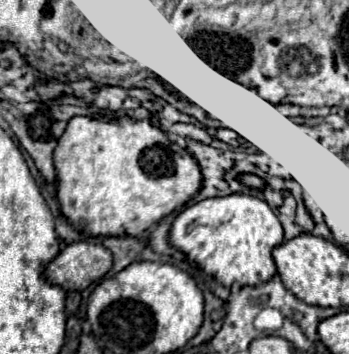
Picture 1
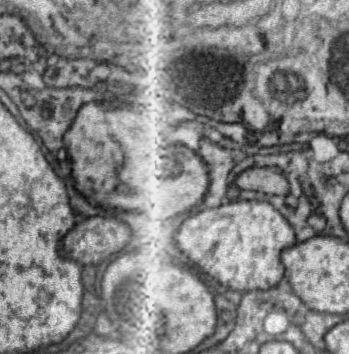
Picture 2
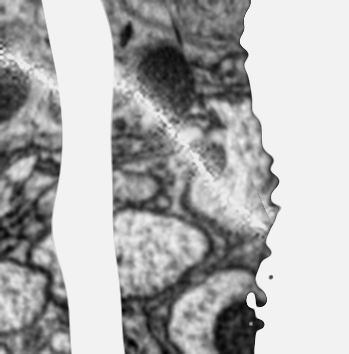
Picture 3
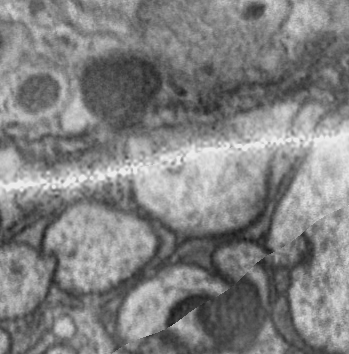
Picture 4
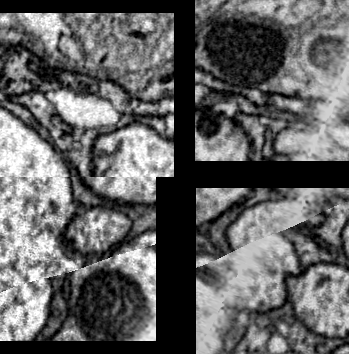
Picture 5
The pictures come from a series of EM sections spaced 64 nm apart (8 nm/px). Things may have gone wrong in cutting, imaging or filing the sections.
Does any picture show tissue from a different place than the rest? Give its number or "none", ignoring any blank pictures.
none

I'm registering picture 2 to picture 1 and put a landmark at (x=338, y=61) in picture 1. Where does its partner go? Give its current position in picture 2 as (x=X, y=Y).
(x=327, y=84)

